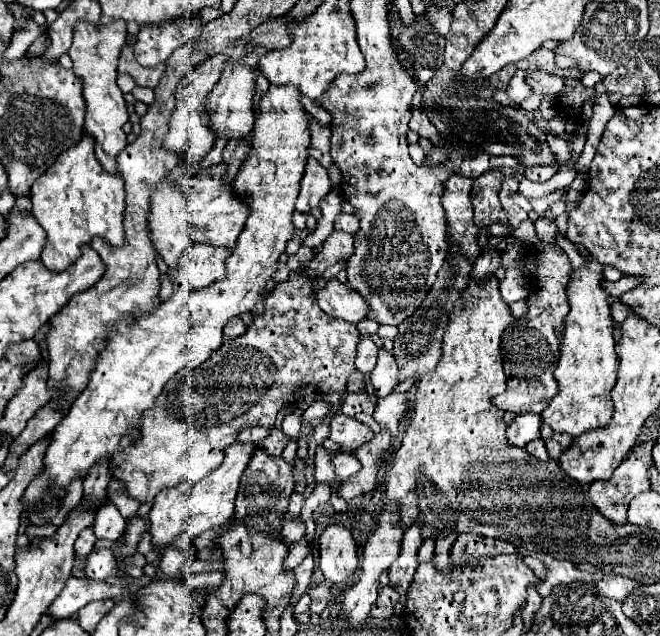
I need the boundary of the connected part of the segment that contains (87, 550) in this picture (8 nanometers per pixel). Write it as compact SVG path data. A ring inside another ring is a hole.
M92 527L84 529L84 531L80 533L80 537L76 539L76 543L74 543L76 555L78 555L78 557L88 557L88 555L92 553L92 549L94 549L94 543L96 543L96 537L94 537Z

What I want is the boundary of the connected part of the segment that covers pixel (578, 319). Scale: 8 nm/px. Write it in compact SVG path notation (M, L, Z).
M586 259L586 265L570 271L570 281L566 287L568 293L568 303L570 303L570 313L564 317L564 329L558 335L560 337L560 361L554 371L554 377L558 381L558 393L550 401L550 405L542 411L544 423L548 423L556 433L568 433L570 437L578 437L590 429L598 429L602 425L610 423L612 417L612 397L610 389L614 387L616 373L618 373L618 357L614 351L614 321L610 317L610 305L608 305L608 295L602 287L604 281L604 265L598 263L596 259Z

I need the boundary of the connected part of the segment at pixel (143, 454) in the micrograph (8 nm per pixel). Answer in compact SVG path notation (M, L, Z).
M290 273L290 279L284 281L284 283L278 283L274 285L274 289L266 295L266 301L264 301L264 313L260 317L254 317L252 319L252 325L246 329L246 335L238 337L238 339L224 339L224 343L196 369L182 369L180 373L174 375L174 379L168 381L168 385L162 389L162 393L156 397L156 403L154 407L146 409L138 421L138 439L132 439L132 437L122 437L120 441L120 451L116 451L110 459L110 473L112 473L112 479L118 479L126 493L132 497L132 499L138 499L140 503L150 503L154 501L154 497L158 495L158 491L162 487L174 487L182 481L200 481L202 477L206 477L208 473L212 473L224 459L224 449L226 445L230 445L236 437L238 437L238 431L240 429L246 429L246 427L274 427L274 419L276 419L276 413L288 405L288 403L296 403L300 401L302 397L310 395L310 393L342 393L346 395L346 377L356 371L354 367L354 359L356 359L356 345L358 345L358 339L360 339L360 333L356 329L354 323L346 323L342 319L328 319L326 313L322 313L322 309L318 309L316 301L310 299L310 291L312 291L312 285L314 281L308 279L308 277L300 277L298 273Z

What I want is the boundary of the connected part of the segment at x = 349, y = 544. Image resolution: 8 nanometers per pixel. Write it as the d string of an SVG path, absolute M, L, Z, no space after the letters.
M332 523L320 537L320 571L336 585L346 583L358 569L358 551L350 531Z

